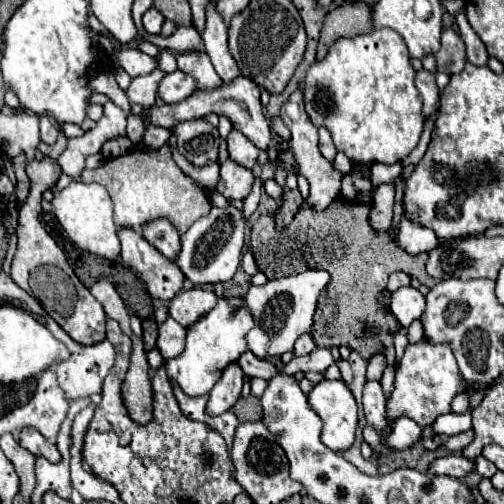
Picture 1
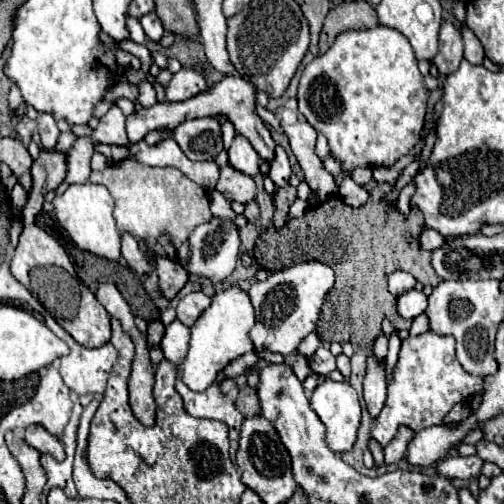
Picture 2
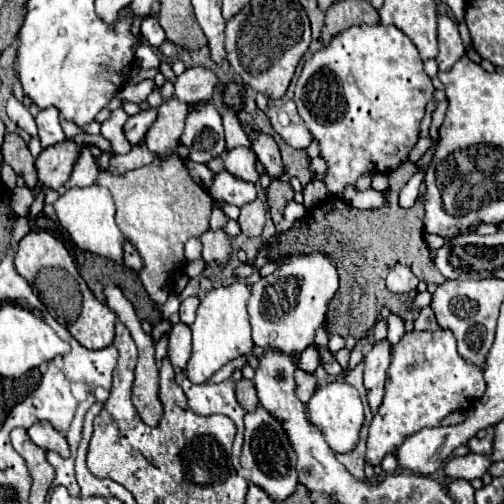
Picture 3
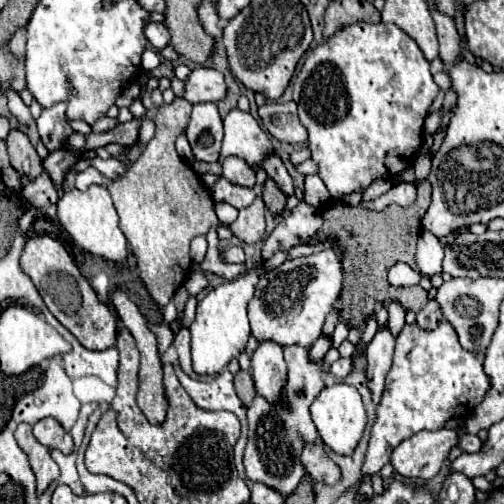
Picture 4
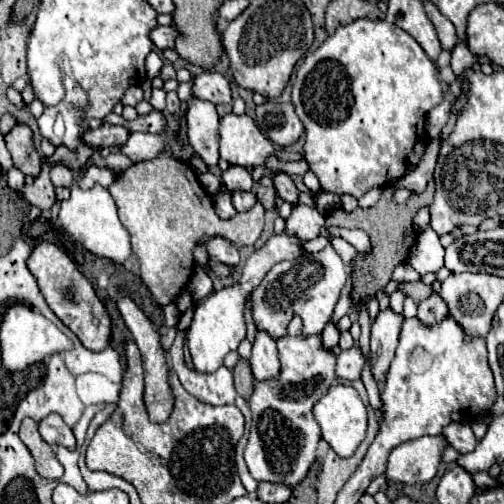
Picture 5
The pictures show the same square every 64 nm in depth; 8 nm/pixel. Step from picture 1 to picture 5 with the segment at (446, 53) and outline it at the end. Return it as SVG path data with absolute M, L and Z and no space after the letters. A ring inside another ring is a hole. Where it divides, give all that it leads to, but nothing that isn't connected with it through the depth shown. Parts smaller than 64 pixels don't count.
M424 2L424 8L426 8L428 18L430 18L432 24L436 26L436 32L438 32L438 38L440 38L440 44L442 44L442 50L452 52L454 46L456 46L456 42L458 42L454 24L452 24L446 16L442 16L432 2Z

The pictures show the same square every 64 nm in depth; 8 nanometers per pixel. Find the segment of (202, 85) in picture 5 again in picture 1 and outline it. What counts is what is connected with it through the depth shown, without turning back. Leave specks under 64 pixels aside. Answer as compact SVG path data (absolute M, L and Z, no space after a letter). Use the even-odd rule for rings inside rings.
M176 70L172 74L166 74L162 78L162 82L158 84L156 96L160 100L164 100L166 104L178 104L182 100L186 100L188 96L192 96L192 92L196 92L196 82L192 76Z

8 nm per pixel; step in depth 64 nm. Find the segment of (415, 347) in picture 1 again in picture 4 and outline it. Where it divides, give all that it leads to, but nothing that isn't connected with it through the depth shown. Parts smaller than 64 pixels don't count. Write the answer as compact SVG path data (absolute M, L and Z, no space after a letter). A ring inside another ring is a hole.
M440 322L440 326L430 332L406 324L396 338L394 362L386 376L386 390L376 408L362 474L380 472L390 460L392 450L412 434L420 430L440 430L450 418L468 418L490 388L488 376L482 370L482 360L482 354L474 356L462 350L458 336L448 322Z

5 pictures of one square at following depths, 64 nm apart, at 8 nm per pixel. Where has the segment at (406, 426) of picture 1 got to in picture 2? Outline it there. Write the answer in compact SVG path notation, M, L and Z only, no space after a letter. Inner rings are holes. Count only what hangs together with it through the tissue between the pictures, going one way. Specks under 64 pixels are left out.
M400 428L400 432L396 432L396 436L384 448L384 462L392 464L392 462L398 462L400 458L404 458L404 452L408 448L408 440L412 440L414 434L416 432L412 432L412 428Z

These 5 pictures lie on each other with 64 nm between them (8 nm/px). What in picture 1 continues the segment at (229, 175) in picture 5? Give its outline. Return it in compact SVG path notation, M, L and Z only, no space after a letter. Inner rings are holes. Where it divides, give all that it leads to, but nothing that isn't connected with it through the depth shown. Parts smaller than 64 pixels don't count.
M232 128L226 142L228 142L228 154L234 162L246 168L254 168L256 158L258 158L258 148L242 132Z

